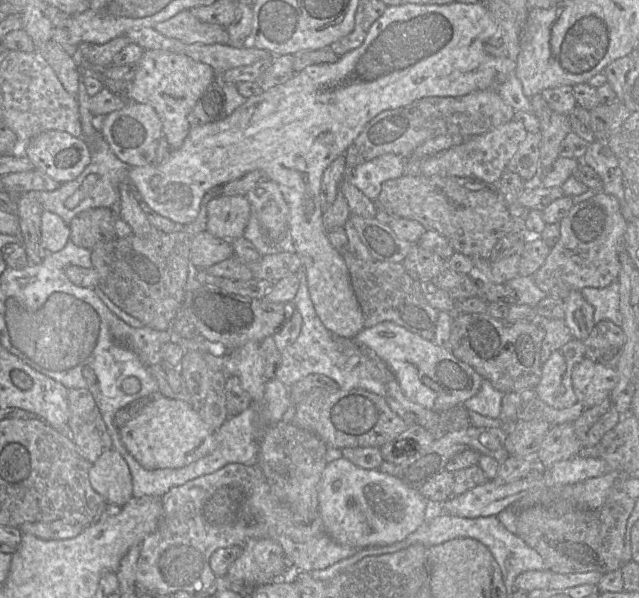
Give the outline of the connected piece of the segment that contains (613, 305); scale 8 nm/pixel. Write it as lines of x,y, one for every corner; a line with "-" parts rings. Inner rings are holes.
617,280
602,289
586,287
580,292
594,308
595,324
608,320
621,327
622,316
619,311
619,283

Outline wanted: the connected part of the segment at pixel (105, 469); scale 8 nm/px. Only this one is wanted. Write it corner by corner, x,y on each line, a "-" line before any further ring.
114,449
103,453
93,463
89,481
92,488
108,503
110,513
114,513
133,498
129,467

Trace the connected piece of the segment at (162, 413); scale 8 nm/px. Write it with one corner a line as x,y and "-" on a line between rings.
161,395
120,428
124,447
148,470
182,468
199,460
215,448
214,435
191,404

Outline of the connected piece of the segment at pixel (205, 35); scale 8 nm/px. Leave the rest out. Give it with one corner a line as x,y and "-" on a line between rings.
189,10
182,11
172,18
157,23
155,29
161,35
182,41
185,44
228,44
226,28
200,21

